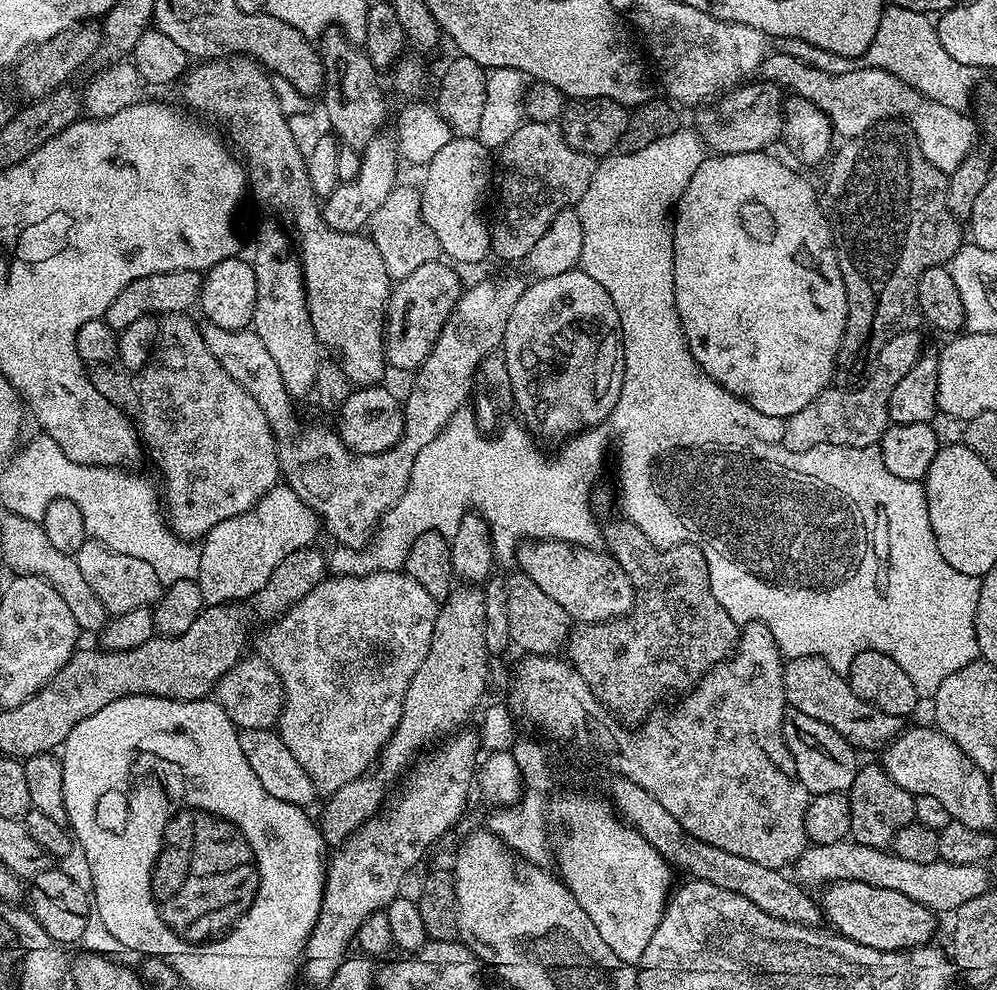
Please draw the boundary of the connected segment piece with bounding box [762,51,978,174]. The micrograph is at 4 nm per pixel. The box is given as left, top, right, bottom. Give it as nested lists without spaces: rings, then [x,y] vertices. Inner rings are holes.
[[[773,51],[764,57],[762,78],[765,83],[775,83],[785,89],[793,88],[791,91],[795,95],[818,106],[827,114],[833,131],[845,139],[871,131],[878,120],[906,120],[914,132],[916,146],[924,159],[945,174],[951,174],[971,155],[970,146],[976,140],[978,126],[973,117],[941,103],[934,103],[906,81],[881,68],[861,67],[848,74],[828,75],[825,71],[791,57],[790,54]]]

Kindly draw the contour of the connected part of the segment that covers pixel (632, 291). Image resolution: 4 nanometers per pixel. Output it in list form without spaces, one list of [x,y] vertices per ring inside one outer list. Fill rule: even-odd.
[[[680,126],[674,134],[666,134],[666,138],[658,138],[658,142],[642,146],[642,150],[620,152],[601,159],[597,163],[596,173],[592,175],[586,194],[582,194],[580,199],[578,213],[582,224],[582,250],[578,264],[582,271],[590,274],[590,278],[594,278],[594,282],[598,282],[598,286],[602,286],[602,290],[606,290],[606,294],[610,294],[610,302],[614,302],[614,310],[618,310],[620,335],[624,341],[624,381],[618,402],[607,420],[594,428],[568,437],[559,445],[560,452],[547,456],[527,428],[523,426],[504,428],[497,436],[483,436],[476,429],[476,416],[471,412],[471,407],[459,408],[447,426],[430,443],[422,446],[422,450],[418,450],[418,456],[414,458],[414,468],[410,470],[410,482],[402,498],[395,508],[384,515],[369,546],[358,551],[343,546],[333,547],[332,554],[330,552],[326,558],[329,571],[333,575],[346,577],[365,577],[366,574],[401,571],[410,546],[414,538],[418,538],[418,534],[437,532],[450,538],[458,530],[462,518],[469,509],[483,516],[491,528],[492,546],[497,561],[508,560],[511,556],[513,559],[522,542],[534,540],[565,540],[571,544],[599,545],[602,540],[602,528],[596,525],[596,516],[592,513],[592,504],[588,499],[591,498],[592,487],[600,476],[604,455],[607,454],[612,440],[616,440],[616,452],[620,455],[620,508],[624,511],[623,519],[629,524],[638,526],[638,530],[642,530],[642,534],[646,534],[646,538],[650,538],[652,544],[661,548],[671,548],[674,544],[697,544],[704,552],[708,563],[708,575],[712,578],[710,590],[714,598],[722,602],[722,610],[726,610],[726,614],[730,614],[730,618],[734,618],[737,625],[762,623],[770,630],[774,642],[780,648],[781,657],[820,656],[835,672],[841,674],[847,673],[850,662],[859,652],[878,650],[894,658],[894,662],[898,662],[898,666],[902,666],[902,670],[910,674],[910,682],[914,682],[917,697],[935,697],[938,686],[942,686],[942,682],[946,682],[946,678],[950,678],[954,670],[962,670],[962,666],[977,659],[974,618],[978,610],[981,577],[962,574],[954,570],[954,566],[950,566],[946,558],[942,558],[938,542],[934,538],[934,530],[930,526],[923,483],[890,474],[890,470],[886,470],[886,462],[882,462],[879,447],[876,446],[843,448],[837,444],[823,444],[805,452],[791,452],[782,439],[782,421],[770,414],[762,414],[762,410],[754,410],[754,406],[727,392],[721,384],[714,382],[714,378],[707,376],[692,351],[688,349],[688,339],[684,337],[684,328],[680,324],[674,294],[672,221],[676,204],[682,198],[686,186],[690,186],[694,170],[702,166],[705,158],[706,149],[700,135],[691,127]]]

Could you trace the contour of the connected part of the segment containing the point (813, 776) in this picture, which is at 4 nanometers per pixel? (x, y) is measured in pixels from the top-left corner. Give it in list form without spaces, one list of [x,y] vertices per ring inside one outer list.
[[[785,707],[782,734],[796,767],[796,777],[802,782],[802,786],[806,786],[809,794],[817,796],[831,792],[847,793],[856,777],[858,752],[851,742],[838,734],[838,730],[834,730],[834,726],[826,726],[826,722],[818,722],[818,718],[802,714],[802,710]]]

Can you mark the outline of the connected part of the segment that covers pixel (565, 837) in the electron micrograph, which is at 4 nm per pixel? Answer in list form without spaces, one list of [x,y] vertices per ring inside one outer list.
[[[600,799],[600,808],[604,808],[604,812],[602,812],[602,820],[604,820],[602,824],[604,826],[592,826],[592,822],[588,822],[590,826],[566,826],[559,833],[561,835],[560,841],[555,841],[554,856],[557,861],[560,859],[560,864],[564,869],[558,872],[558,876],[574,894],[574,898],[578,898],[578,906],[582,906],[582,910],[586,910],[586,918],[590,918],[590,922],[594,922],[602,942],[606,942],[606,946],[610,946],[610,950],[614,950],[614,954],[618,954],[618,958],[623,964],[636,966],[639,965],[642,954],[646,954],[646,946],[650,944],[650,938],[654,938],[654,930],[658,930],[658,922],[664,916],[664,909],[670,899],[670,889],[673,887],[672,875],[674,875],[674,872],[667,861],[664,860],[662,854],[636,828],[621,819],[619,815],[614,818],[606,818],[614,811],[613,805],[607,799]]]

